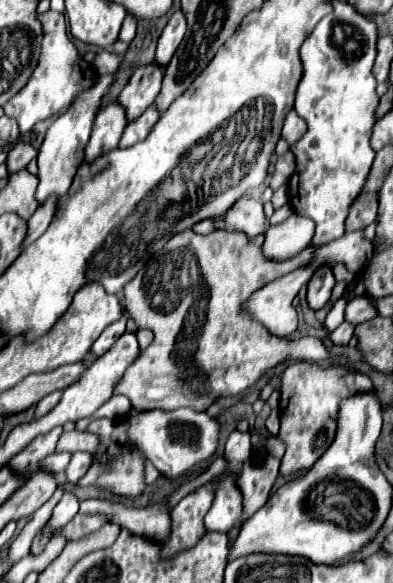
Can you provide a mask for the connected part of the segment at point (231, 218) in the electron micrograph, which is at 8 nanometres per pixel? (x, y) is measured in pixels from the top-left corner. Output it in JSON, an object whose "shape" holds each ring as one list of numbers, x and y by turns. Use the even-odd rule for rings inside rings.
{"shape":[[249,196,239,198,229,212,225,212,219,220,221,228,239,230,249,238,257,238,267,230,267,218,263,212,263,202,253,200]]}

